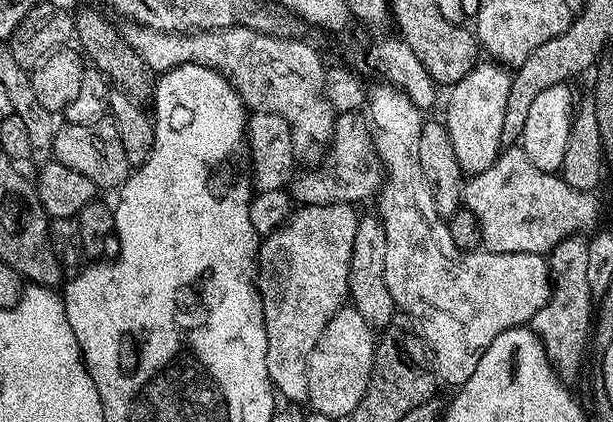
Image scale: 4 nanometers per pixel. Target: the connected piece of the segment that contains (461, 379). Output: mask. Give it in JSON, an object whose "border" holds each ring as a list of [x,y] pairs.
{"border":[[[378,82],[375,88],[369,89],[364,112],[368,117],[372,151],[384,169],[384,179],[376,193],[376,215],[382,220],[384,238],[388,238],[388,251],[384,253],[388,294],[392,294],[395,309],[402,311],[403,308],[418,323],[417,331],[434,361],[434,375],[443,385],[460,386],[472,378],[476,362],[504,330],[529,325],[530,319],[548,302],[550,265],[547,257],[537,252],[464,252],[458,248],[456,242],[452,242],[449,223],[436,210],[436,202],[432,202],[432,190],[428,190],[428,182],[424,182],[424,170],[420,170],[423,111],[393,84]]]}

